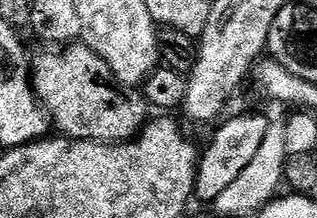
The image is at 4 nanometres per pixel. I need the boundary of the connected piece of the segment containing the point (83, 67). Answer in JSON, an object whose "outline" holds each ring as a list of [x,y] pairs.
{"outline":[[[68,44],[57,54],[35,55],[31,63],[32,89],[40,105],[48,111],[51,125],[56,126],[61,135],[69,138],[85,138],[87,142],[130,142],[144,129],[150,118],[150,107],[143,93],[135,86],[122,84],[118,76],[95,52],[86,44]]]}

